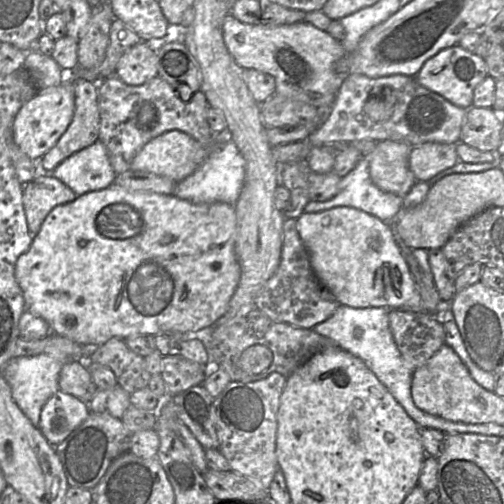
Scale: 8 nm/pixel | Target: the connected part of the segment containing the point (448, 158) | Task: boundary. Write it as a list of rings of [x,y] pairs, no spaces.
[[[423,143],[413,147],[409,156],[409,168],[420,182],[429,182],[458,162],[456,144]]]

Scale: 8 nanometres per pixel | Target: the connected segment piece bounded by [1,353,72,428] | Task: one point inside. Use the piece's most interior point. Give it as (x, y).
(33, 379)

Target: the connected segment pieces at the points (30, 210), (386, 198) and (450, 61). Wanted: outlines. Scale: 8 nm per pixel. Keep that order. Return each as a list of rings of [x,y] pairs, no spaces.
[[[52,174],[38,175],[24,185],[23,206],[29,231],[36,235],[49,212],[77,195]]]
[[[363,156],[356,166],[341,178],[338,193],[326,201],[310,201],[306,213],[346,206],[362,210],[378,219],[393,223],[402,209],[403,197],[378,188],[370,177],[370,162]]]
[[[459,45],[441,50],[434,57],[425,62],[415,76],[418,83],[425,88],[441,95],[450,103],[464,109],[473,104],[475,88],[488,76],[485,59],[474,52],[470,52]]]

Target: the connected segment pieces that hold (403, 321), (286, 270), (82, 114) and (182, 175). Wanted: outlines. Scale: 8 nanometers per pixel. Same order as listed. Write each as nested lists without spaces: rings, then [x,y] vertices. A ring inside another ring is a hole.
[[[391,310],[389,326],[401,355],[414,370],[424,365],[445,344],[445,329],[437,320],[437,314]]]
[[[297,219],[283,223],[283,247],[279,266],[255,298],[255,306],[276,322],[310,329],[327,320],[341,305],[317,279],[309,253],[297,230]]]
[[[83,77],[71,78],[75,94],[75,111],[67,130],[38,162],[43,172],[51,173],[74,153],[99,139],[100,113],[97,83]]]
[[[170,130],[146,143],[132,160],[130,169],[151,172],[179,183],[191,175],[208,158],[211,151],[226,139],[227,133],[216,133],[212,145],[203,145],[185,132]]]

